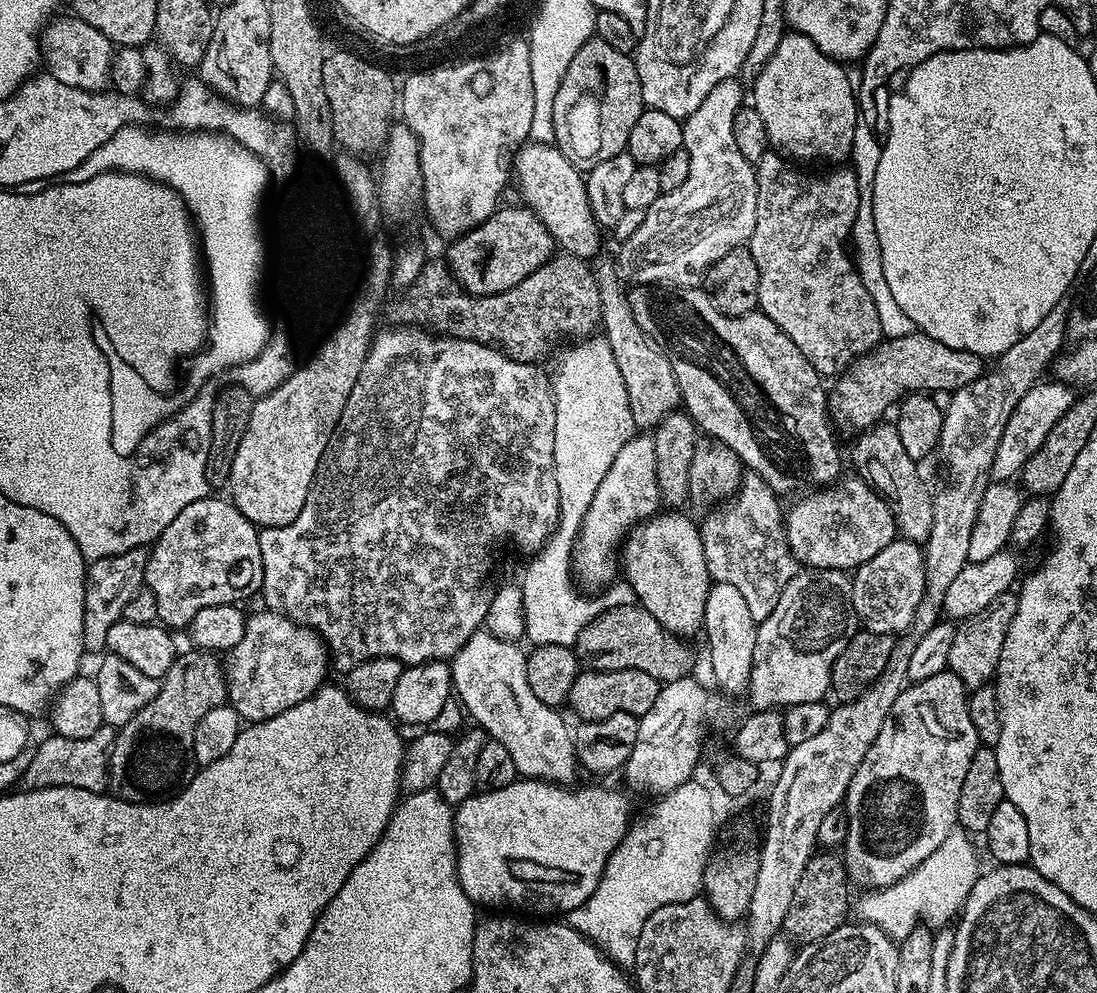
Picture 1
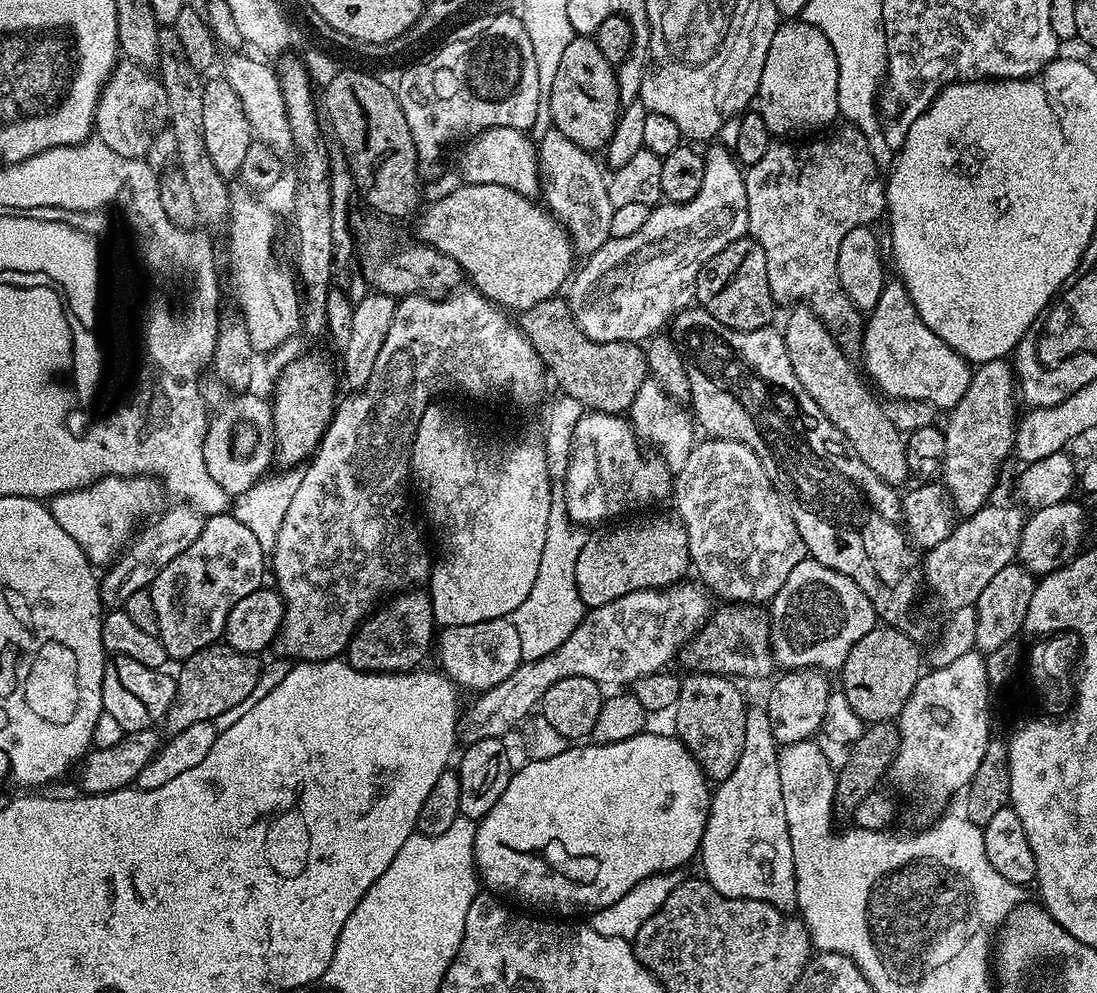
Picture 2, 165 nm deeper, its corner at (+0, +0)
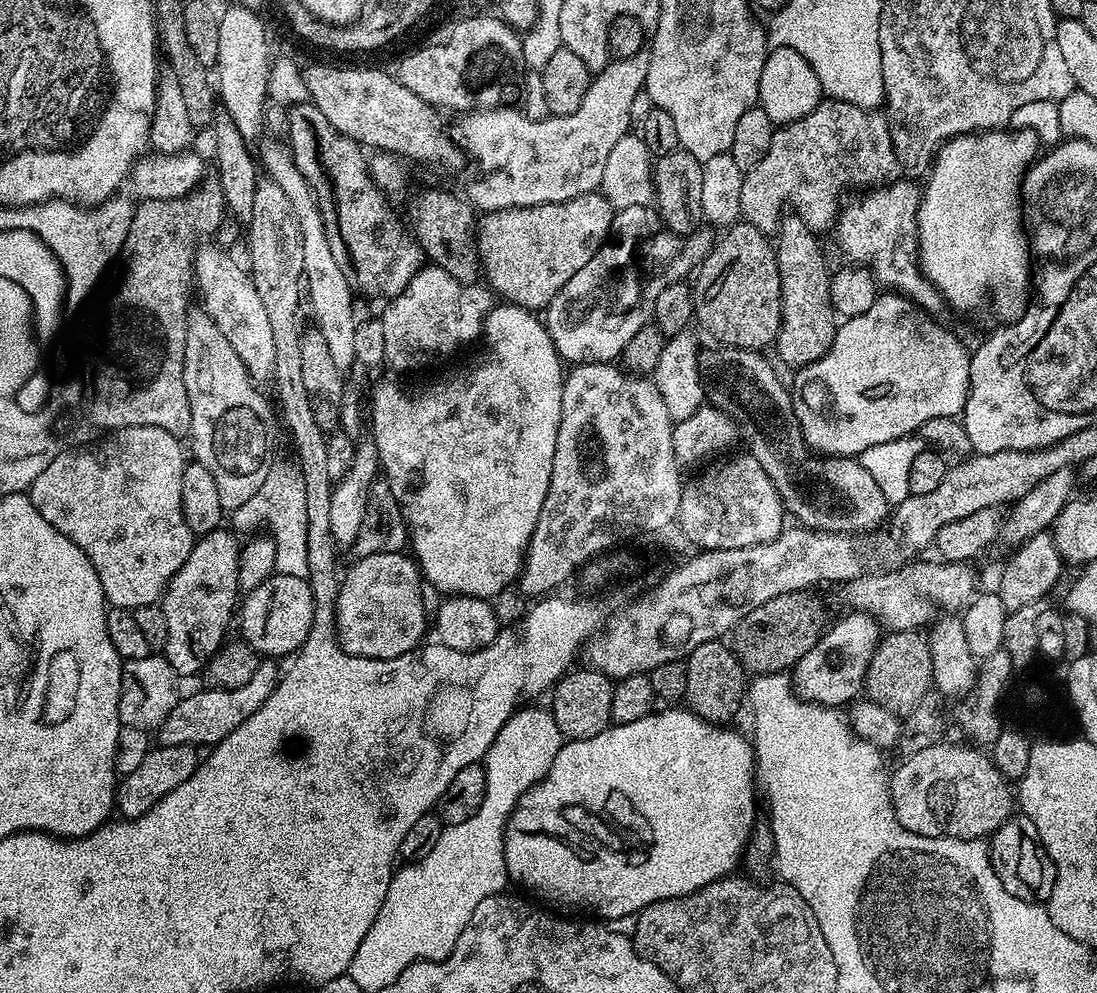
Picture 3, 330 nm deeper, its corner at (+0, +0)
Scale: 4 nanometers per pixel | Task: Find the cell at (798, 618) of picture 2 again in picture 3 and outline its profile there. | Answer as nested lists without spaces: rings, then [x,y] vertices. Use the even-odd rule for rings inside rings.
[[[917,558],[899,570],[885,571],[888,572],[885,576],[865,574],[856,580],[849,580],[843,585],[844,596],[855,611],[869,612],[876,617],[881,629],[888,632],[920,630],[933,619],[932,612],[967,608],[978,592],[976,576],[968,569],[969,565],[964,562],[931,564],[924,559]]]

